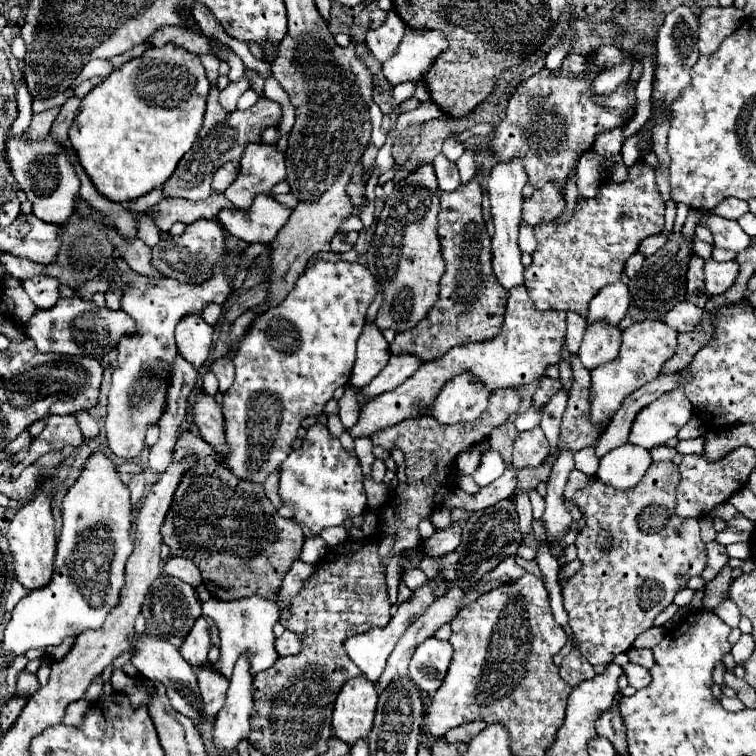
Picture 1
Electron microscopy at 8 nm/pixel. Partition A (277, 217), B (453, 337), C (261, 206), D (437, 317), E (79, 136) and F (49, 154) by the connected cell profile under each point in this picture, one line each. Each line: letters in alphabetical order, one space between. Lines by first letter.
A C
B D
E
F

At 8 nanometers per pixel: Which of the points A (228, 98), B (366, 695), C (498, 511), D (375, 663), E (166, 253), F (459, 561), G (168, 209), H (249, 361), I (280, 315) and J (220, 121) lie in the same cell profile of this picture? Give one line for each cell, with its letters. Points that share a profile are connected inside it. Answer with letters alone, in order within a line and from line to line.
A
B
C F
D
E
G
H I
J

